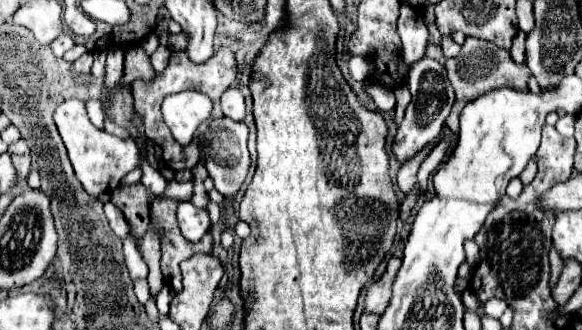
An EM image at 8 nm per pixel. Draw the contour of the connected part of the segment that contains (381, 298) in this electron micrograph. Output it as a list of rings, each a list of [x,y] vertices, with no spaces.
[[[391,257],[385,275],[375,285],[371,285],[371,289],[367,293],[365,313],[369,313],[369,311],[371,313],[383,313],[387,309],[387,303],[391,301],[391,287],[393,287],[393,281],[395,281],[399,267],[401,267],[401,259]]]

